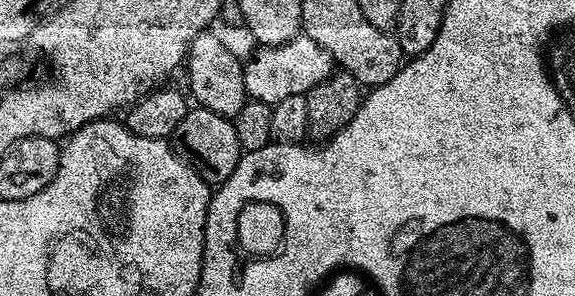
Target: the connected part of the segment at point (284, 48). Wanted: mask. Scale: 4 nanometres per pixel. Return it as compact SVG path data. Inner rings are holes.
M300 33L287 43L275 47L259 46L254 54L245 60L242 77L247 96L256 103L275 104L284 101L284 97L308 94L320 81L332 73L330 54L305 33Z

